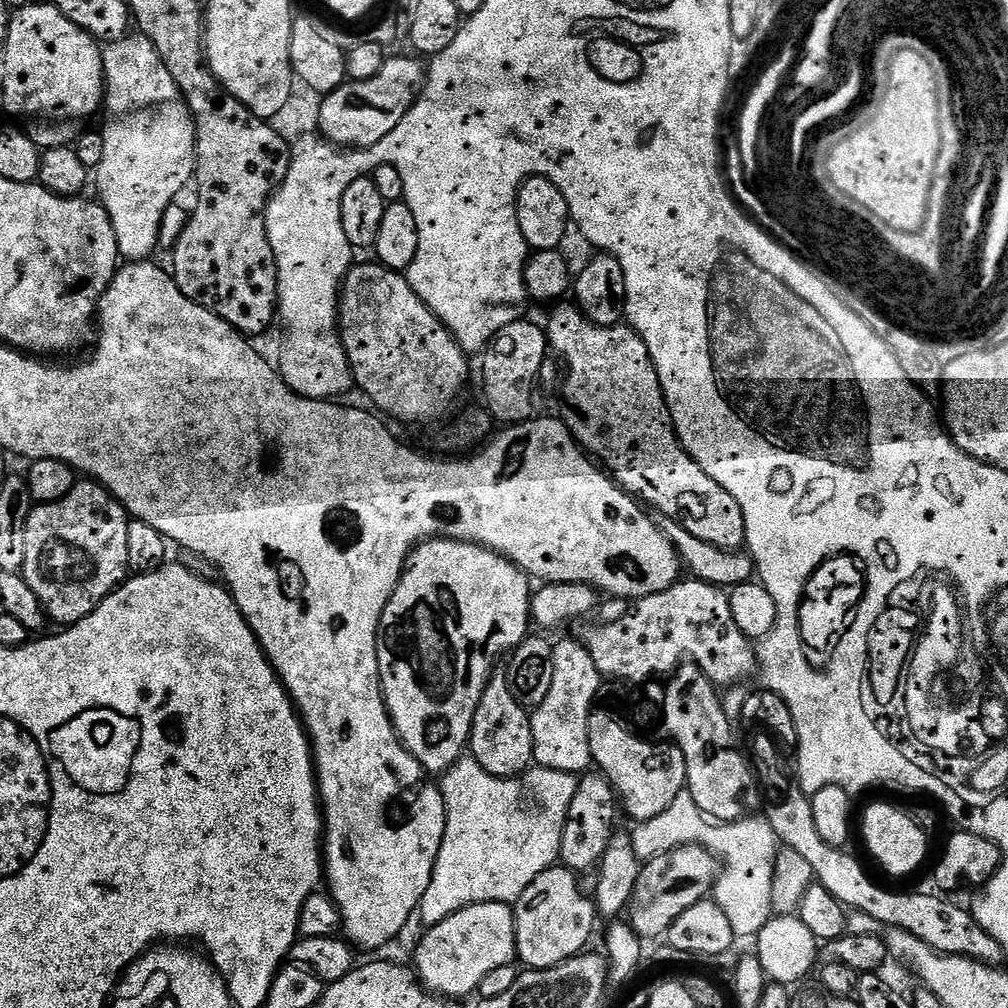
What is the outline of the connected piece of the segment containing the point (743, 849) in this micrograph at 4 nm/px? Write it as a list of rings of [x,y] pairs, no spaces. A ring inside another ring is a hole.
[[[682,791],[674,799],[669,809],[663,810],[662,814],[652,821],[646,821],[631,829],[630,835],[634,854],[638,854],[641,862],[652,860],[655,856],[661,856],[667,852],[673,852],[675,848],[686,848],[695,846],[704,848],[707,852],[717,857],[722,867],[719,869],[716,883],[714,885],[714,899],[718,906],[722,906],[722,914],[730,921],[737,938],[755,938],[766,926],[766,922],[772,919],[774,911],[771,902],[771,890],[774,885],[775,860],[778,853],[778,841],[774,830],[770,830],[767,819],[752,820],[756,818],[745,818],[735,822],[713,822],[703,812],[698,810],[694,798],[688,791]]]

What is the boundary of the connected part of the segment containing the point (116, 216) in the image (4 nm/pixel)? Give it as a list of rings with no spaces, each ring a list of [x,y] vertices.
[[[129,34],[123,40],[113,40],[103,49],[104,87],[108,121],[102,125],[105,148],[102,162],[94,169],[94,188],[100,191],[99,203],[103,204],[118,242],[121,257],[128,262],[151,257],[159,245],[160,223],[166,210],[177,199],[184,187],[191,185],[196,171],[196,127],[188,113],[186,102],[166,70],[166,62],[143,34]]]

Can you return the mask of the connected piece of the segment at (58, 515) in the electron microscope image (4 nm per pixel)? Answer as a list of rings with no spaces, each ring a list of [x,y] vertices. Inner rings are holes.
[[[78,482],[58,502],[36,504],[26,522],[26,562],[22,573],[24,581],[38,594],[44,615],[49,621],[57,620],[60,626],[71,626],[86,618],[125,580],[130,569],[126,558],[126,530],[129,515],[103,484]]]

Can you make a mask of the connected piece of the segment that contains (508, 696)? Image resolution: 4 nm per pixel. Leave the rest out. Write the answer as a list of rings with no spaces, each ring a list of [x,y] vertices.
[[[497,670],[493,672],[492,678],[482,694],[482,702],[474,714],[470,737],[470,755],[476,759],[478,766],[482,766],[482,770],[486,770],[490,774],[505,778],[519,777],[534,764],[534,735],[531,734],[531,722],[529,709],[522,707],[518,698],[514,698],[514,694],[510,690],[507,671]]]

